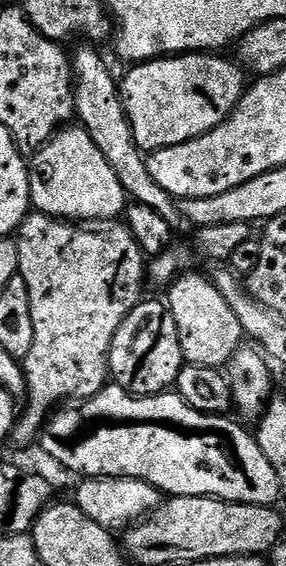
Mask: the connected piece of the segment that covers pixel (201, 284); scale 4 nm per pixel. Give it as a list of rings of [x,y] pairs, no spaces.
[[[187,270],[170,285],[171,293],[165,303],[171,309],[173,322],[177,322],[177,338],[181,338],[181,354],[187,364],[222,369],[244,343],[243,327],[237,322],[229,302],[221,298],[221,290],[211,281],[210,275]]]

